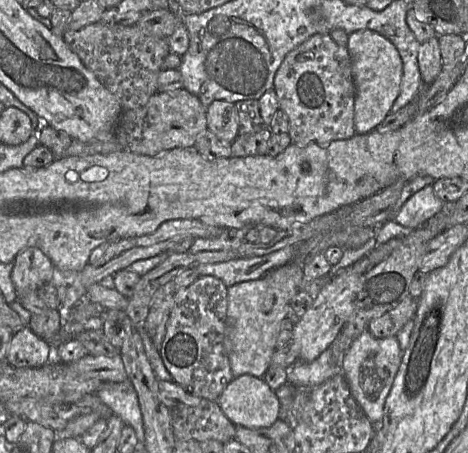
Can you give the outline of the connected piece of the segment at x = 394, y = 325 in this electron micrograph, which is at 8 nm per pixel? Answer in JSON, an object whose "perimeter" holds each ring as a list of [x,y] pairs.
{"perimeter":[[[405,298],[392,310],[371,320],[368,330],[377,339],[396,337],[407,321],[414,318],[417,305],[417,299]]]}

